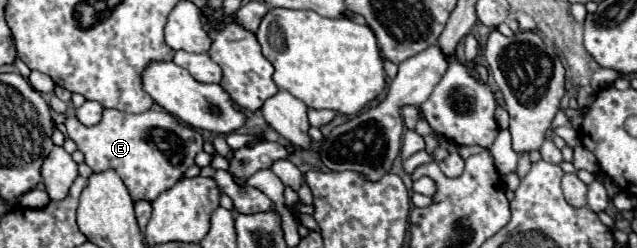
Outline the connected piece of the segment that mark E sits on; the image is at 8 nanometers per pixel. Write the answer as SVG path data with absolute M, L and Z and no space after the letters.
M106 109L102 121L94 127L84 127L76 117L68 117L66 129L68 129L68 137L86 155L86 165L94 173L114 169L120 175L120 179L124 181L124 185L128 187L134 203L140 201L140 199L148 199L152 203L160 193L174 187L184 177L186 169L194 165L194 157L202 151L202 143L204 143L202 135L196 129L192 129L190 125L180 123L168 111L152 111L152 109L144 111L144 113L138 113L138 115L124 113L124 111L118 111L118 109Z

